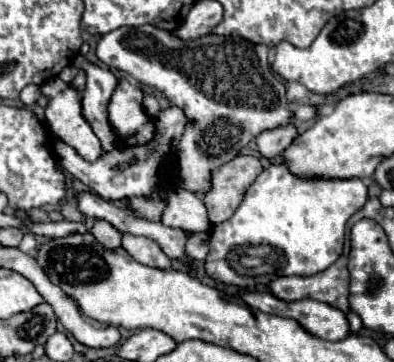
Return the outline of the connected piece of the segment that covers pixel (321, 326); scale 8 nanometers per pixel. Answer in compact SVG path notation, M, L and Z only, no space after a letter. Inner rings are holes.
M243 291L241 299L249 307L261 309L264 313L291 317L299 321L309 333L323 337L323 339L339 341L349 335L347 315L327 303L319 303L315 299L281 301L271 293L251 293L251 291Z

